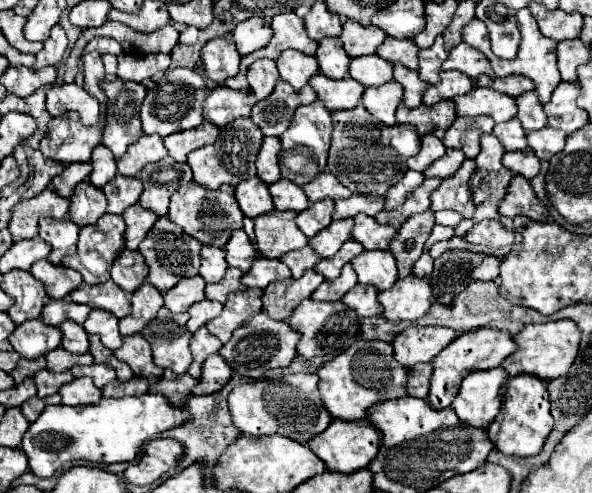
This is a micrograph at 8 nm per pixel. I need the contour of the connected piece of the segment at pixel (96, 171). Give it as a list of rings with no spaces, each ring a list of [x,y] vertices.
[[[96,146],[92,152],[92,174],[90,174],[90,182],[96,188],[104,188],[106,182],[110,182],[116,176],[116,158],[112,156],[112,152],[108,152],[108,148],[104,146]]]

